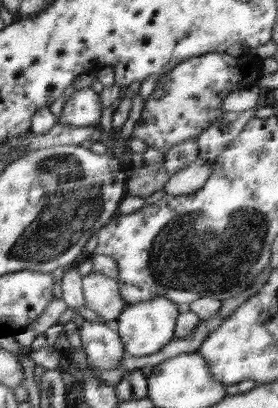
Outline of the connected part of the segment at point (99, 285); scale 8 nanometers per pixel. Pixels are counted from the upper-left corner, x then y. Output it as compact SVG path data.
M95 271L83 277L83 298L87 314L114 324L129 305L121 297L120 286L117 279Z

